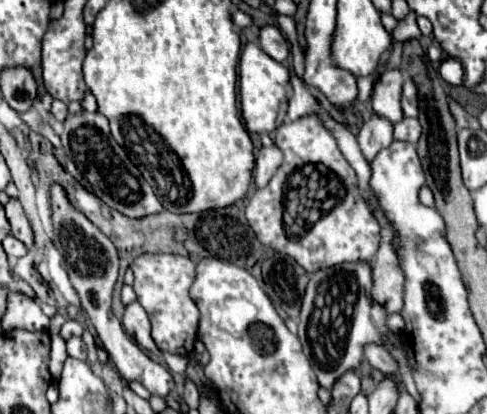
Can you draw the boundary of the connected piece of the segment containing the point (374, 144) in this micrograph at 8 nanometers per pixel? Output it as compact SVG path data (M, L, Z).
M373 115L369 121L363 123L359 135L357 135L359 147L367 161L373 161L373 157L379 153L379 149L385 149L393 141L393 123L385 117Z

